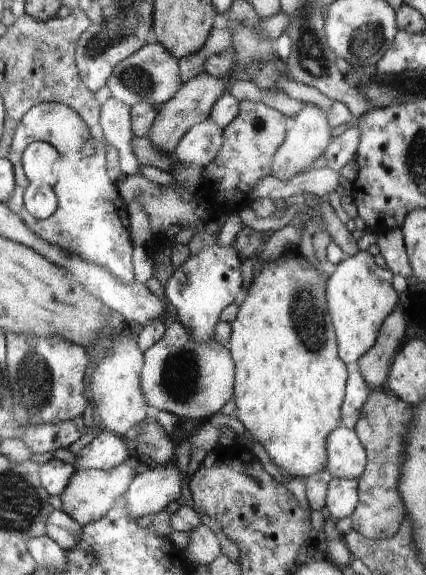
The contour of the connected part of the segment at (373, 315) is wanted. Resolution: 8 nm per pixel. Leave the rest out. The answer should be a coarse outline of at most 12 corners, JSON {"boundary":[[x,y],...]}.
{"boundary":[[368,251],[327,278],[340,360],[358,361],[398,307]]}

